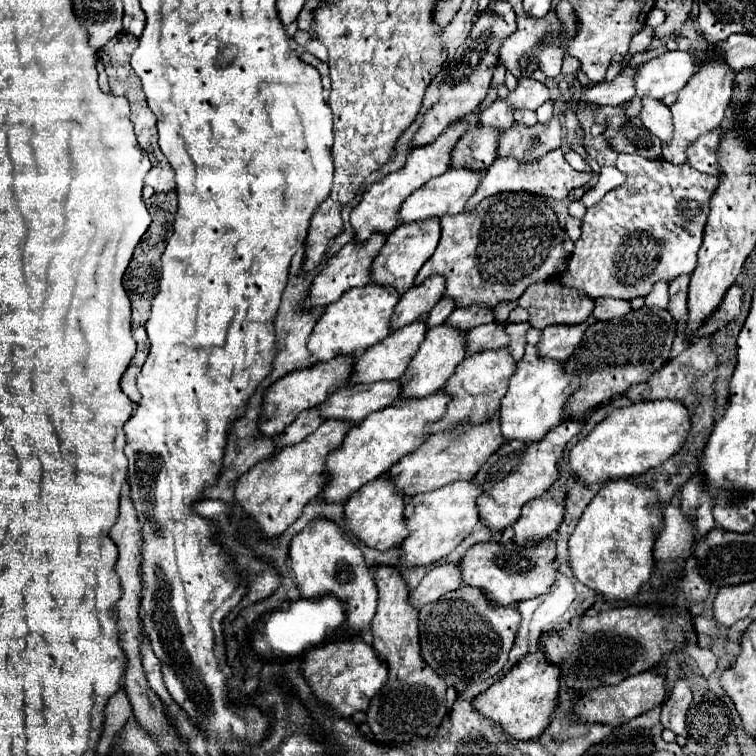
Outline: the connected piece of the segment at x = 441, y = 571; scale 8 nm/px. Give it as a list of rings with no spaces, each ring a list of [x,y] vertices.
[[[457,564],[435,566],[433,570],[429,570],[425,574],[425,578],[419,582],[419,586],[411,592],[409,604],[415,608],[421,608],[429,602],[435,602],[443,594],[461,588],[461,584],[463,584],[463,580],[461,580]]]

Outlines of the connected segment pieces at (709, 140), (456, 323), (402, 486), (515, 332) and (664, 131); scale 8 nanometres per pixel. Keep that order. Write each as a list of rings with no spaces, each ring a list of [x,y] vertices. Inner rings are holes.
[[[715,130],[707,136],[701,136],[697,142],[693,142],[693,146],[689,148],[689,164],[693,168],[697,168],[699,172],[705,172],[705,174],[713,174],[717,176],[719,174],[719,166],[717,166],[717,146],[719,146],[719,140],[721,140],[721,130]]]
[[[467,306],[467,308],[455,308],[451,316],[447,318],[447,326],[453,326],[461,332],[467,332],[479,324],[489,324],[495,320],[493,312],[483,306]]]
[[[497,414],[491,418],[491,422],[479,424],[479,426],[461,426],[453,432],[443,432],[427,438],[415,452],[401,458],[397,464],[391,466],[387,472],[387,478],[393,480],[395,488],[403,496],[415,496],[425,494],[431,490],[437,490],[453,480],[471,480],[481,464],[503,444],[501,430],[497,426]]]
[[[521,322],[521,324],[507,324],[507,334],[509,334],[509,354],[519,362],[523,358],[525,352],[525,332],[529,328],[529,322]]]
[[[643,98],[643,110],[639,118],[657,138],[661,138],[663,144],[671,140],[673,126],[671,126],[669,106],[665,106],[663,102],[655,102],[653,98]]]

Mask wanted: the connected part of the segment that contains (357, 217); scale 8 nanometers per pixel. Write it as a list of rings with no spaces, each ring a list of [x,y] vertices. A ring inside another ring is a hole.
[[[465,120],[449,126],[449,130],[445,130],[445,134],[441,134],[441,138],[437,138],[437,142],[431,142],[429,146],[419,146],[413,148],[407,156],[407,162],[401,170],[385,176],[383,180],[371,184],[365,188],[361,202],[351,210],[351,228],[355,232],[353,242],[363,242],[367,240],[371,234],[381,232],[381,234],[389,234],[393,232],[399,222],[397,222],[397,210],[403,204],[403,200],[413,194],[417,188],[421,188],[425,182],[429,182],[435,176],[445,174],[445,170],[449,170],[449,154],[457,142],[457,138],[461,138],[461,134],[465,132]]]

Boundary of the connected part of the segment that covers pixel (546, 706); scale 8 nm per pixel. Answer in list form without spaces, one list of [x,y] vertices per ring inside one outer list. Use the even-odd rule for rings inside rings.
[[[543,650],[527,654],[519,664],[515,664],[499,682],[473,700],[473,708],[491,722],[497,722],[511,738],[535,740],[549,726],[551,712],[557,706],[559,692],[559,668],[543,658]]]

